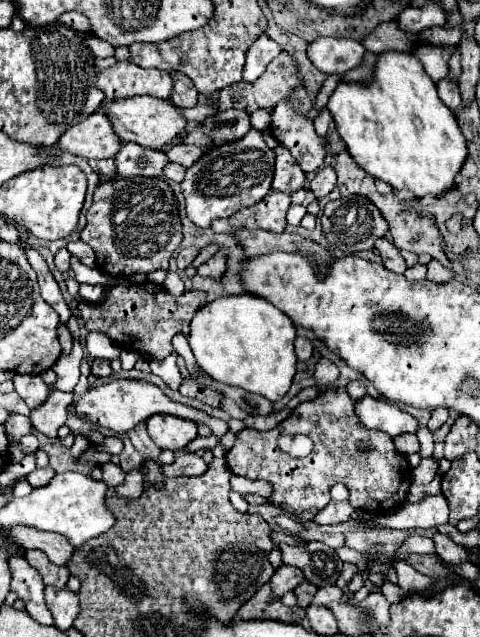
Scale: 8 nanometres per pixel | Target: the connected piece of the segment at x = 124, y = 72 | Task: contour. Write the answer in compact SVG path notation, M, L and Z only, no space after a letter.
M117 62L113 68L99 72L97 86L105 92L109 100L123 100L143 94L155 98L169 98L173 90L173 78L165 70L147 70L133 62Z

